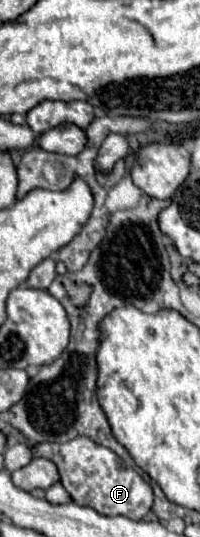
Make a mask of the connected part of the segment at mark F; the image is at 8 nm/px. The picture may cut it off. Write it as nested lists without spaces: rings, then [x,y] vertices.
[[[77,437],[69,443],[39,443],[33,447],[33,457],[45,457],[53,461],[61,475],[61,485],[67,489],[77,505],[95,509],[99,515],[125,515],[129,519],[143,519],[153,505],[153,489],[143,481],[143,477],[125,467],[121,459],[107,447],[93,443],[91,439]]]

